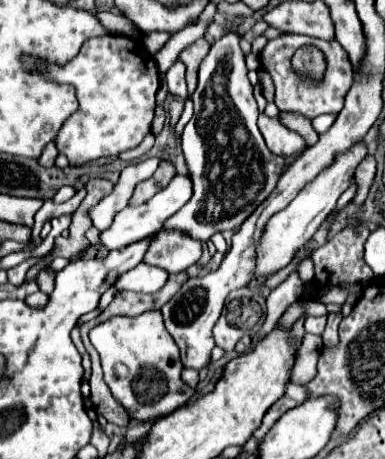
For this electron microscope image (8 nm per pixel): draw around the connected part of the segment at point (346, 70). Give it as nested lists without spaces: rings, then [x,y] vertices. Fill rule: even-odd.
[[[284,34],[276,40],[270,40],[264,46],[264,50],[260,54],[260,64],[274,80],[274,88],[276,88],[274,104],[278,106],[278,110],[300,112],[308,118],[316,118],[320,114],[338,114],[344,106],[344,96],[352,86],[350,58],[348,58],[348,52],[338,42],[320,42],[318,38],[308,38],[308,36],[300,36],[300,34]],[[306,44],[316,46],[326,56],[326,72],[324,72],[322,80],[318,80],[318,82],[312,82],[308,76],[296,74],[290,64],[294,52]]]

